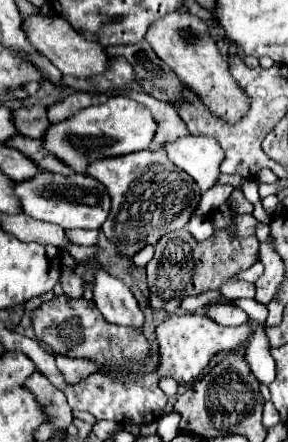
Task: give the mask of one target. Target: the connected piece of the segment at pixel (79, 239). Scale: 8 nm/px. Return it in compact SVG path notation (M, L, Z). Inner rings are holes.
M69 229L69 231L65 231L65 237L69 237L69 241L75 243L75 245L89 247L89 245L97 243L99 231L95 231L95 229L93 231L87 231L87 229Z

